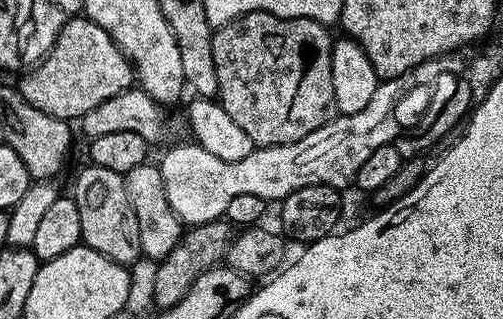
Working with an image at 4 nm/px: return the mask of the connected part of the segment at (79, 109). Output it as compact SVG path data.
M84 16L69 18L67 24L63 24L63 28L57 33L52 49L42 62L26 71L20 78L22 80L18 81L17 87L21 98L39 111L68 122L79 120L96 105L109 100L111 96L118 95L123 90L130 89L135 80L132 63L126 60L120 48L107 36L107 32L103 32L103 28L99 28L99 24Z

